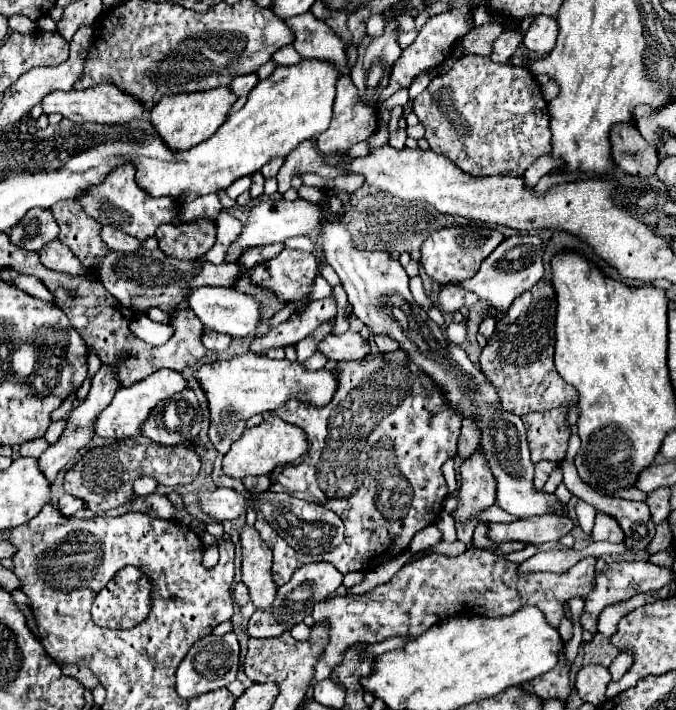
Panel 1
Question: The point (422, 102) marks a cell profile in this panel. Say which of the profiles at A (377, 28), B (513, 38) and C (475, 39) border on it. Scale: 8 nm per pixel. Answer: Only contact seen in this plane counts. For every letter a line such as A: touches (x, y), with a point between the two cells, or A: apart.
A: apart
B: touches (497, 63)
C: touches (476, 54)

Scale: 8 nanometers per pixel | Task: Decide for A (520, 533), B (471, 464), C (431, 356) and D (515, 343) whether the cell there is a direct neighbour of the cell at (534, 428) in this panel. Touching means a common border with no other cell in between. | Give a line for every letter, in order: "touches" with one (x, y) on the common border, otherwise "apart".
A: apart
B: apart
C: touches (527, 441)
D: touches (546, 411)

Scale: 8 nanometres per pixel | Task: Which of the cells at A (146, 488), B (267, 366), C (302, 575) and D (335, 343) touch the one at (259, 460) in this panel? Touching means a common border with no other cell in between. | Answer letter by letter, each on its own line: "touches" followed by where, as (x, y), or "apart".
A: apart
B: touches (235, 440)
C: apart
D: apart

